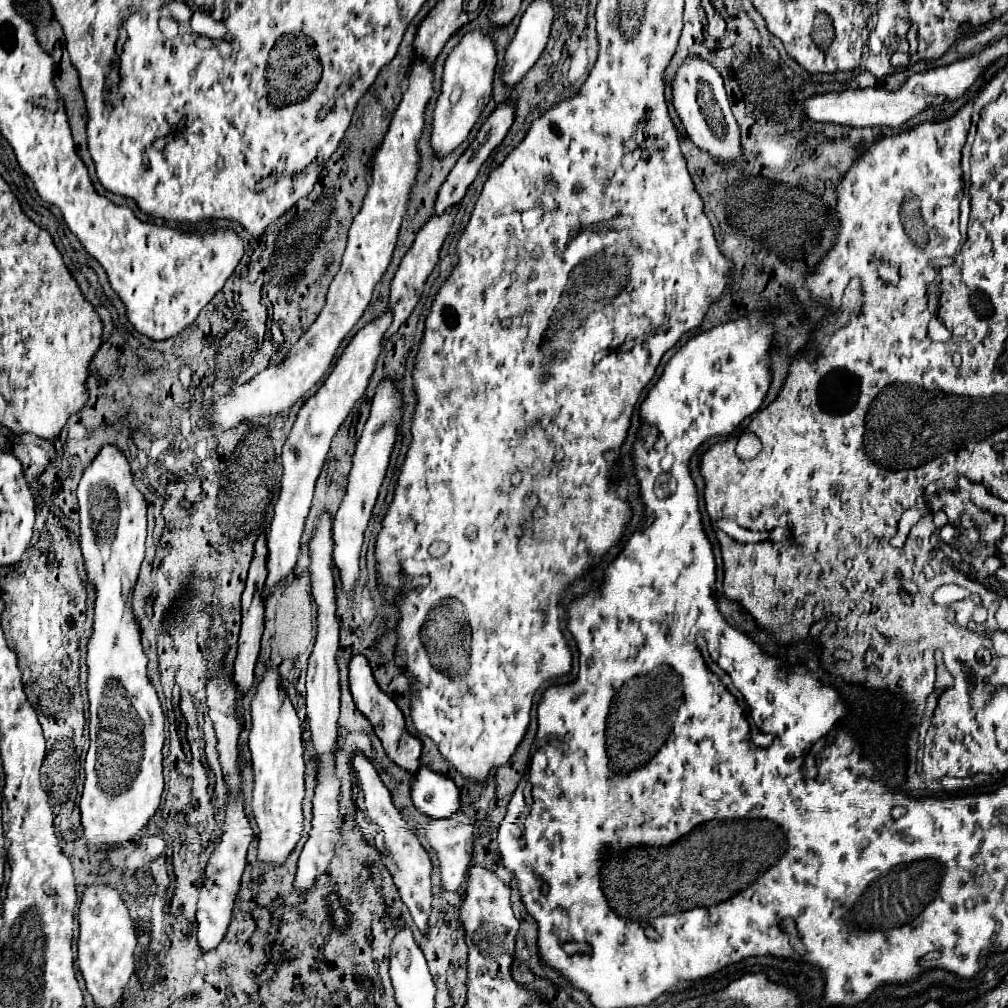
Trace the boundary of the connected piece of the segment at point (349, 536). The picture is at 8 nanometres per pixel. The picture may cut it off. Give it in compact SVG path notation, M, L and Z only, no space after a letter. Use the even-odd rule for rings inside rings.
M384 380L374 396L372 402L372 412L370 418L358 438L356 444L356 452L352 456L352 470L348 474L348 486L346 486L346 494L344 500L334 516L334 564L340 570L340 580L344 590L352 590L358 578L358 556L360 556L360 546L362 546L362 538L364 538L364 530L366 524L372 516L372 508L376 504L378 498L378 490L380 484L384 480L386 468L388 468L388 458L390 452L394 448L396 442L396 432L400 426L400 418L402 418L402 402L398 398L398 382L392 380Z

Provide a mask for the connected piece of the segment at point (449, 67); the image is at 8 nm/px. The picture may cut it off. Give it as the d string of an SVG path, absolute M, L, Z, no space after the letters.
M480 30L464 34L460 44L448 54L444 62L440 96L434 106L434 120L432 120L432 134L430 134L430 148L434 156L444 158L452 154L468 138L482 108L490 100L494 70L496 70L494 42L488 36L484 36Z

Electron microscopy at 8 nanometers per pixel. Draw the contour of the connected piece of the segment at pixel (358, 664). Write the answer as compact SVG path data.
M356 654L356 656L352 656L348 668L350 668L350 690L352 690L352 696L354 696L356 708L358 708L358 710L372 722L376 736L378 736L378 738L382 740L382 744L384 744L386 754L388 754L400 768L408 770L410 774L416 772L418 766L420 766L422 742L406 732L404 716L402 716L400 708L396 706L396 702L392 700L392 696L388 696L386 692L380 690L376 678L374 678L374 674L372 674L372 666L370 666L370 662L366 660L366 656Z

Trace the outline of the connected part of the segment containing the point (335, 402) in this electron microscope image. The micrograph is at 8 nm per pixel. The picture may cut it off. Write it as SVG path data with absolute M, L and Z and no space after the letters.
M382 314L380 318L366 324L346 346L342 356L338 358L334 370L324 380L322 388L312 394L300 408L298 418L292 426L292 432L282 448L282 482L280 482L280 496L274 510L274 520L270 524L270 536L268 536L268 578L264 588L264 598L274 590L276 584L286 580L286 576L292 572L298 552L300 552L300 540L304 532L304 520L310 510L312 494L314 494L314 482L322 470L322 464L326 460L326 454L330 450L330 442L334 434L338 432L340 424L346 420L350 410L354 408L356 400L366 392L368 380L374 372L376 358L380 354L380 344L386 328L390 326L390 314Z

